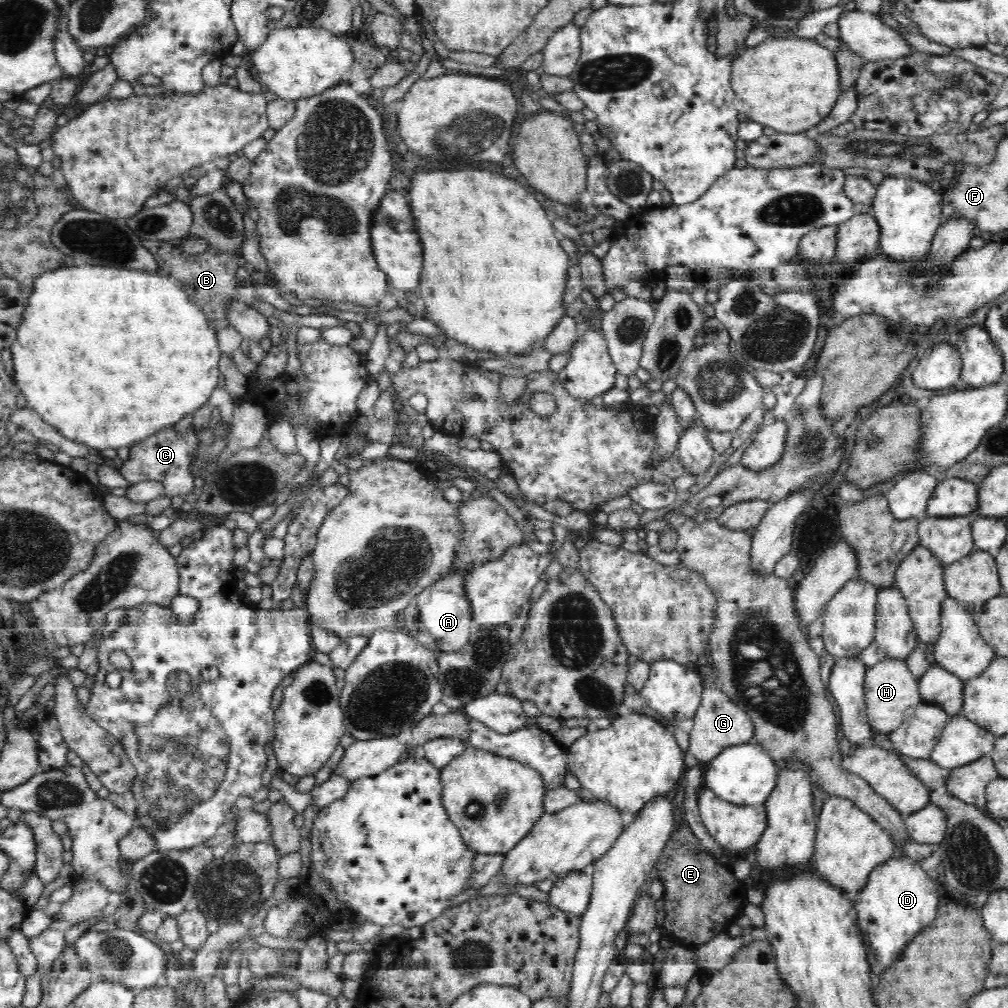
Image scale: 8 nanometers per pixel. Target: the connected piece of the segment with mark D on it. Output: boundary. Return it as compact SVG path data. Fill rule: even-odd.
M897 854L876 867L868 877L867 883L856 892L853 904L858 916L858 925L863 933L868 962L872 974L880 972L916 932L926 928L937 915L938 888L936 881L928 877L926 871L914 859Z

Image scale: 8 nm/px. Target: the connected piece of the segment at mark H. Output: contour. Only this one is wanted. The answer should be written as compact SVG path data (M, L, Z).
M887 658L867 670L865 683L865 714L871 730L880 735L899 728L915 708L923 703L919 692L919 679L914 678L905 661Z

